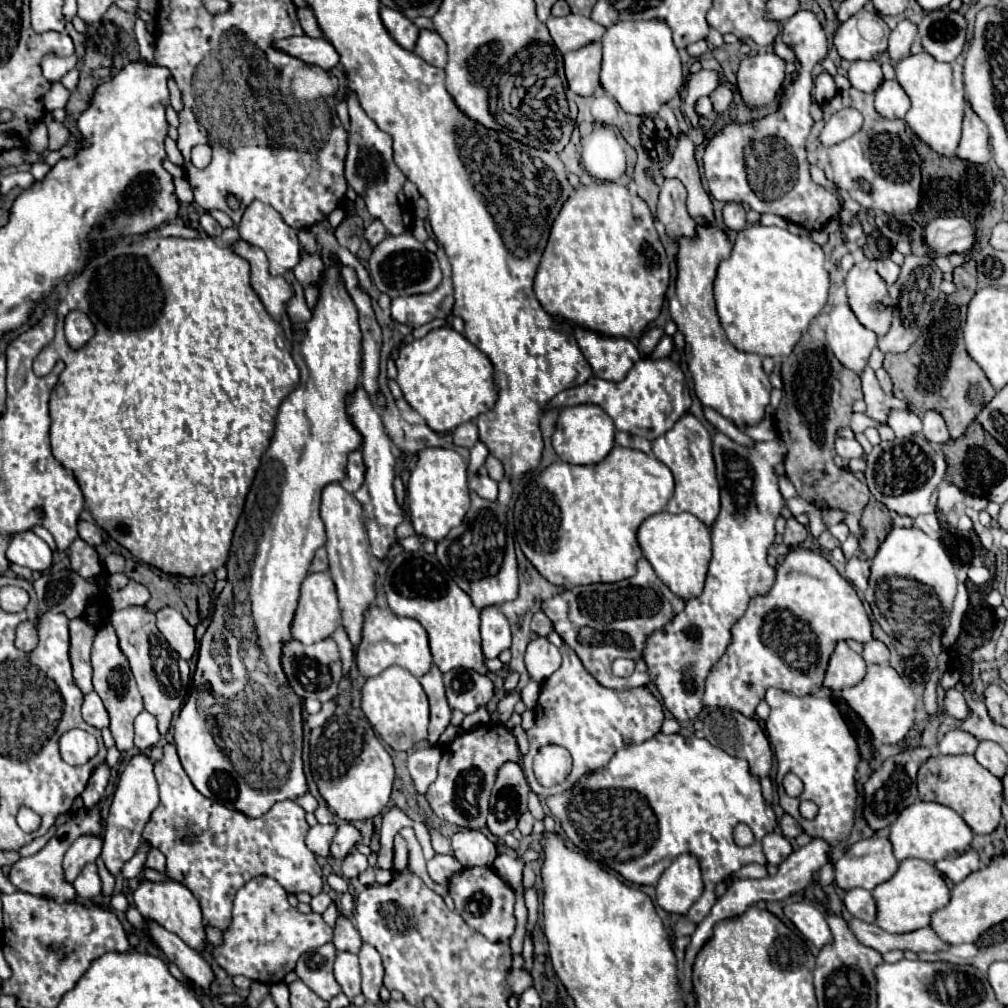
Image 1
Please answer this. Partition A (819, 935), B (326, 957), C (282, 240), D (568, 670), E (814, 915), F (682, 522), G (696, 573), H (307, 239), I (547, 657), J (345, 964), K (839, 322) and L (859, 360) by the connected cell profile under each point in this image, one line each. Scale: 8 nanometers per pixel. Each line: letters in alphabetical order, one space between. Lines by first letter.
A E
B
C
D
F G
H
I
J
K L

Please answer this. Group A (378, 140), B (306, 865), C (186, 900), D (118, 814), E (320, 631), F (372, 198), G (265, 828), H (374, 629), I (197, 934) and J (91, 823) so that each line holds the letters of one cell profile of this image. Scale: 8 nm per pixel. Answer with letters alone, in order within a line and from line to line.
A F
B G
C I
D
E
H
J

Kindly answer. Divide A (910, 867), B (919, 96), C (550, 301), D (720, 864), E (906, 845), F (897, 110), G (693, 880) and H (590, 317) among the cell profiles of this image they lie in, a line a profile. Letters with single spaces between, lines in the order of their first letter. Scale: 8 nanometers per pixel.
A
B
C H
D
E
F
G

